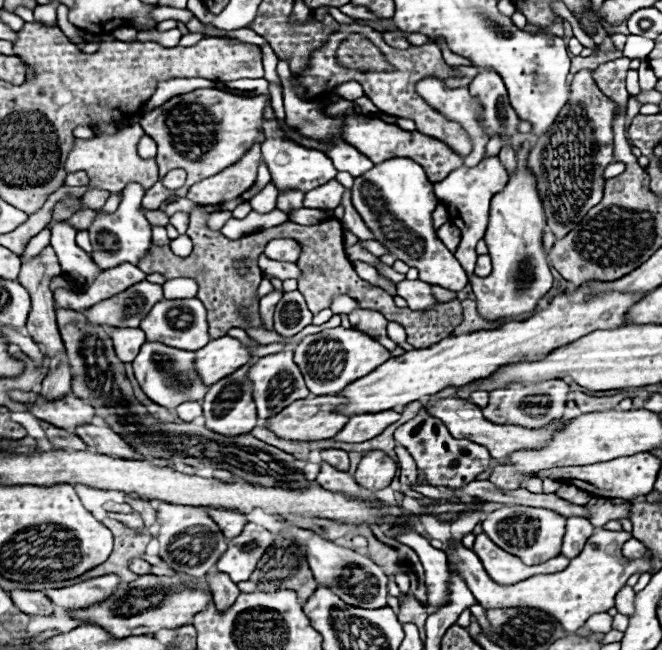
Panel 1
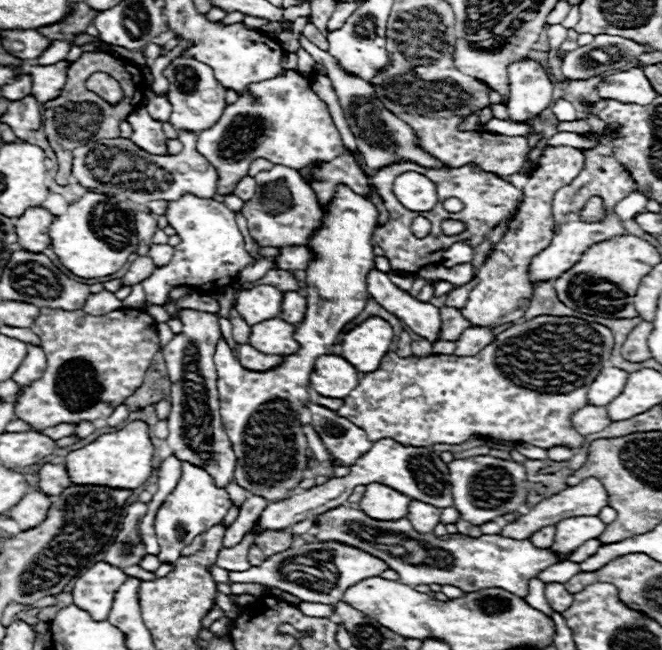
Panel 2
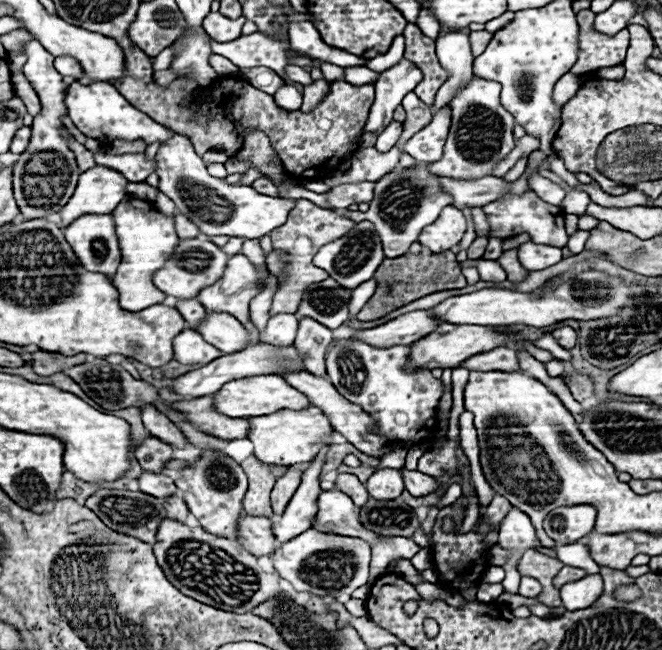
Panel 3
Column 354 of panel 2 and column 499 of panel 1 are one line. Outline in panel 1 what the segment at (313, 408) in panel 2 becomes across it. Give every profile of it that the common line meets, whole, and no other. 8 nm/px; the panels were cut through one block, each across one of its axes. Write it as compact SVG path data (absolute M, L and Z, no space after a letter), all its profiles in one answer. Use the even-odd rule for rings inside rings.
M448 396L448 398L434 398L436 402L424 402L424 410L434 416L434 418L440 418L446 428L450 430L452 436L458 436L458 438L466 438L466 440L474 440L476 444L482 444L490 456L494 460L500 460L500 462L506 462L506 458L516 452L516 450L522 450L522 448L540 448L542 444L546 444L552 436L552 432L564 422L564 420L558 420L554 424L550 424L548 428L542 428L542 430L528 430L528 428L520 428L520 426L508 426L508 424L492 424L488 420L484 420L482 416L482 410L472 404L470 400L458 400L456 396Z

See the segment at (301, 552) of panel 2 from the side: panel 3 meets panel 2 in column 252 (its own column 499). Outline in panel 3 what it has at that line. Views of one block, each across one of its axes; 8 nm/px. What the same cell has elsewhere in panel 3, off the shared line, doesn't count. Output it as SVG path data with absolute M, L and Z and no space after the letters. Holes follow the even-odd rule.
M490 566L484 576L482 576L482 582L490 582L490 584L498 584L504 580L504 568L502 566Z

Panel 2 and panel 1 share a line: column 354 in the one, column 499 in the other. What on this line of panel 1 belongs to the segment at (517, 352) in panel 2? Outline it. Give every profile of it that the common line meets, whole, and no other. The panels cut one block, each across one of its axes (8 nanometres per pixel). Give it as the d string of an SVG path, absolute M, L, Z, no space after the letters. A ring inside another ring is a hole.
M544 380L538 384L512 384L510 388L498 388L490 392L488 406L482 408L482 412L486 420L494 424L518 424L522 428L538 430L562 418L568 392L570 390L564 380ZM538 394L542 394L542 398L526 398L526 396L538 396Z

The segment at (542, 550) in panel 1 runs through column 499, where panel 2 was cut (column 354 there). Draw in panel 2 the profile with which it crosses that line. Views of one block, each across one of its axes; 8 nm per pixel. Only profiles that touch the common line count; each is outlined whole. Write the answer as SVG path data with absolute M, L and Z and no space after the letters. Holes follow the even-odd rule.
M338 506L316 516L316 536L322 540L336 540L366 552L372 552L398 572L400 582L416 588L418 584L452 584L464 592L484 588L504 588L520 598L528 594L528 582L540 570L558 564L560 558L550 548L536 548L530 540L508 540L502 536L470 538L464 534L418 534L408 518L400 520L372 520L360 510Z

